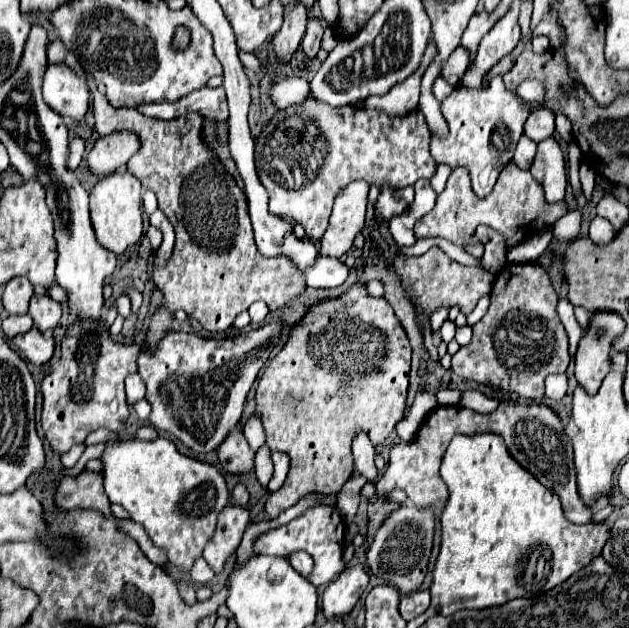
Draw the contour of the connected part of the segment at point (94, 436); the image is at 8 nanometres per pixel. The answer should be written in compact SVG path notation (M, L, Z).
M99 428L99 430L95 430L95 432L91 432L89 436L87 436L87 444L97 444L97 442L105 442L107 438L117 438L117 432L111 432L111 430L107 430L107 428Z

